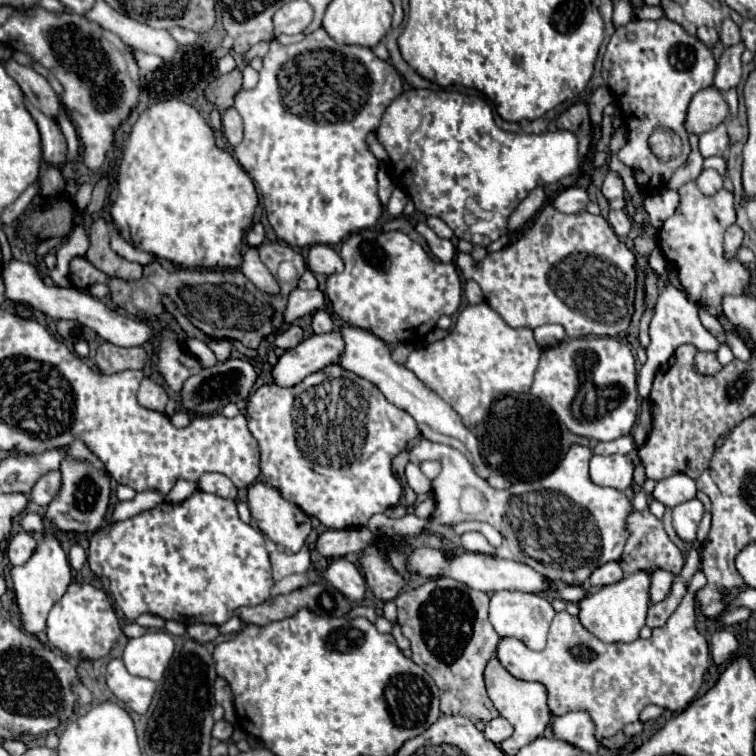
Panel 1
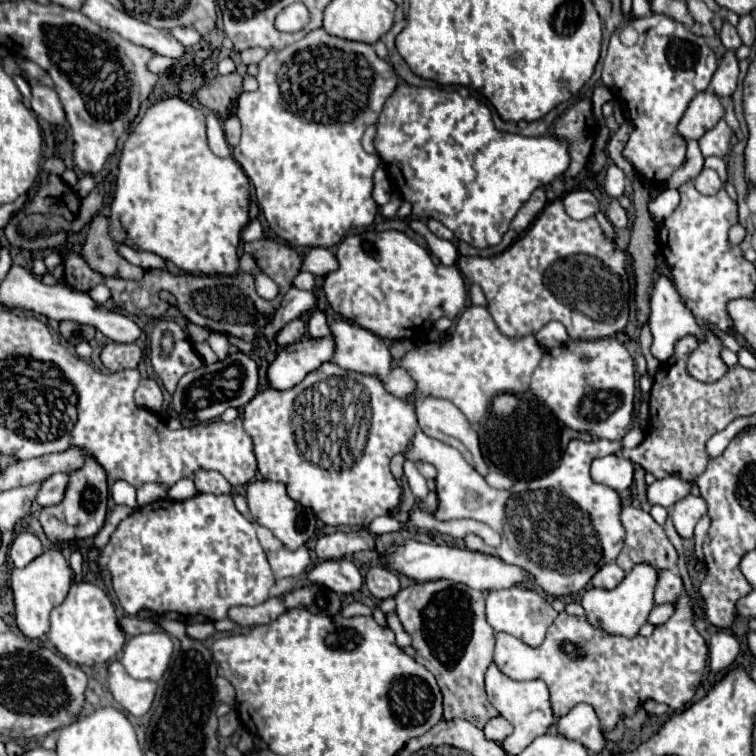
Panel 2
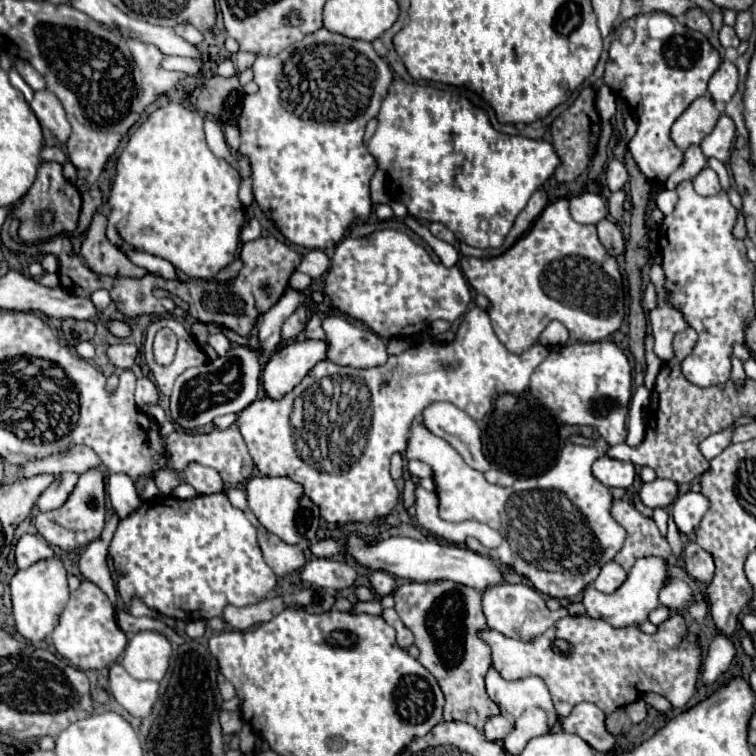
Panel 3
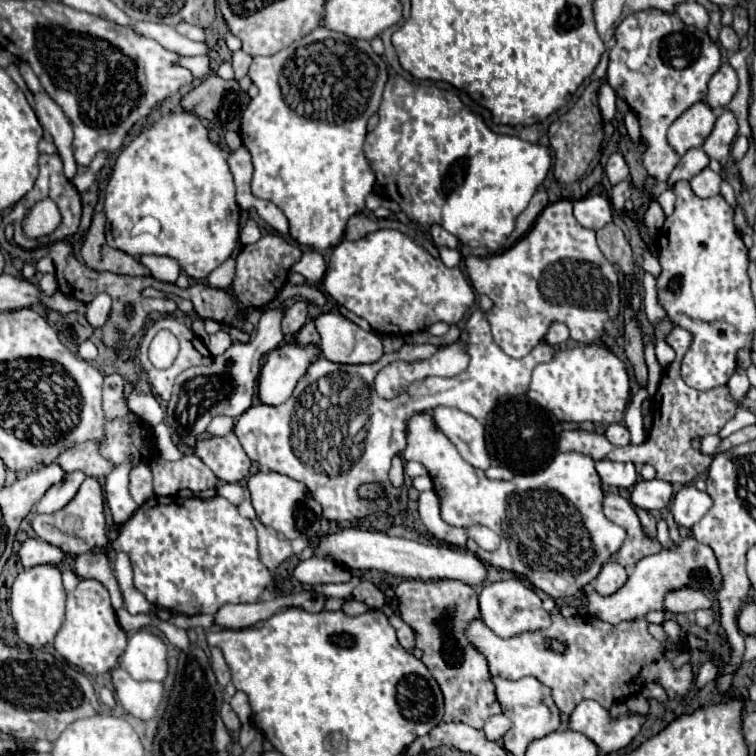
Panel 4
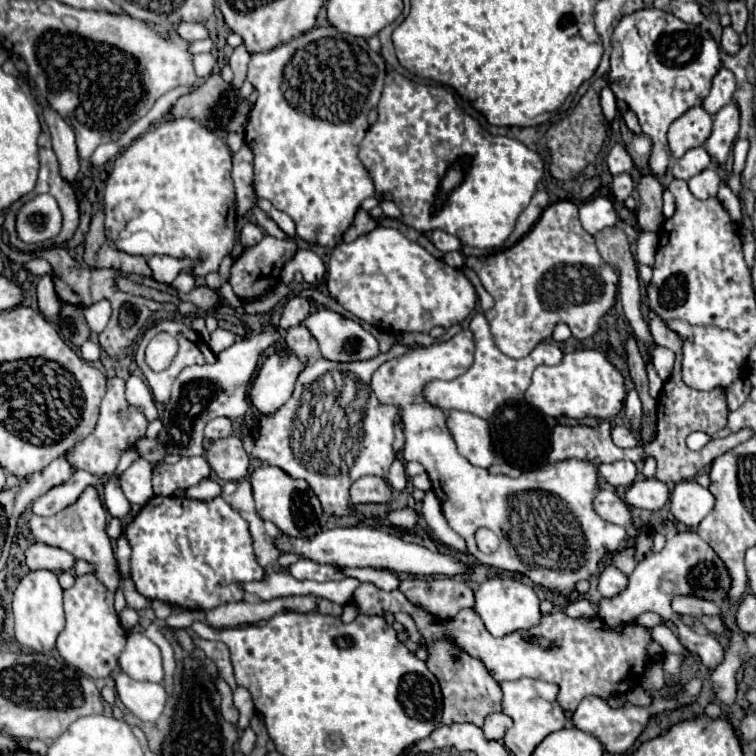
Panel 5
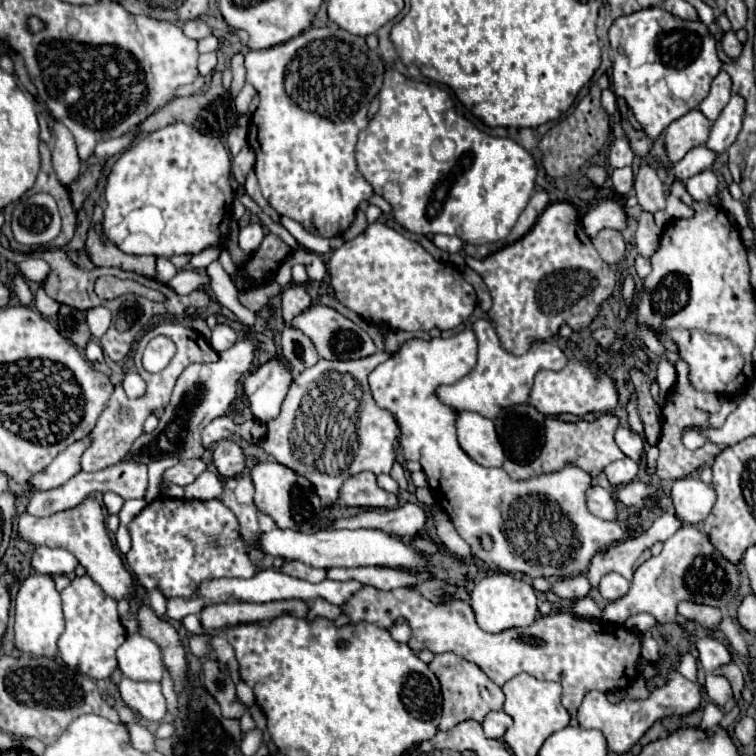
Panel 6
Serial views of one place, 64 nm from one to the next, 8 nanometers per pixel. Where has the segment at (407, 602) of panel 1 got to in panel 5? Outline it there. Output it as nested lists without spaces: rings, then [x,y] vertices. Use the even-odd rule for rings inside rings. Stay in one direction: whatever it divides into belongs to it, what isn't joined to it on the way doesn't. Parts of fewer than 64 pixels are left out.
[[[404,578],[400,590],[438,618],[452,618],[460,608],[474,606],[472,588],[454,578]],[[436,642],[428,646],[428,670],[438,678],[444,698],[444,716],[442,724],[454,722],[472,722],[476,726],[484,724],[484,718],[492,712],[502,712],[502,690],[500,684],[488,674],[484,664],[478,658],[464,654],[452,642]]]

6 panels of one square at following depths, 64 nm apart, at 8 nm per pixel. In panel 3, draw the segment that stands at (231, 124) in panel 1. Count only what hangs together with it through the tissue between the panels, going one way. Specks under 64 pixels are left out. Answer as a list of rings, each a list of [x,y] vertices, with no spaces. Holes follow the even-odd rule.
[[[226,126],[226,128],[224,128],[224,138],[226,138],[230,150],[236,152],[238,146],[240,146],[240,130],[238,130],[236,126]]]

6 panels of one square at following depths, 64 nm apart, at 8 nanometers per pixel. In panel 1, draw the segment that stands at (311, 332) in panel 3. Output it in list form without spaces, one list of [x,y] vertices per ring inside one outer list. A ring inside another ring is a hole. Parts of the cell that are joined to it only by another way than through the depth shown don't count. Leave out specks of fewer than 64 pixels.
[[[318,310],[318,312],[312,316],[312,330],[314,330],[314,334],[332,332],[332,330],[334,330],[334,324],[332,324],[332,320],[330,320],[330,314],[324,312],[324,310]]]

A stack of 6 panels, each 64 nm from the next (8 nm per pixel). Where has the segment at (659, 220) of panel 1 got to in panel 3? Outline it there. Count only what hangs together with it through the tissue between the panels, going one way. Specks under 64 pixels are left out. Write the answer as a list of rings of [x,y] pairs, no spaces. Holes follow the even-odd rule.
[[[660,190],[658,196],[656,196],[656,206],[664,212],[664,214],[670,214],[674,210],[674,204],[676,204],[678,196],[674,190]]]

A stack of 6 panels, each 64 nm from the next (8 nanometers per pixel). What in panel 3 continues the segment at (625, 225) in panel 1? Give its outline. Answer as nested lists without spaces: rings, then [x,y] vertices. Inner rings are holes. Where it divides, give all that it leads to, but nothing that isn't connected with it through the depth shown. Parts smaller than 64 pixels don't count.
[[[616,190],[616,192],[612,192],[612,196],[610,196],[610,200],[608,200],[610,216],[612,216],[614,220],[618,220],[618,222],[622,220],[622,214],[624,214],[624,208],[622,208],[624,200],[626,200],[626,192],[624,192],[624,190]]]

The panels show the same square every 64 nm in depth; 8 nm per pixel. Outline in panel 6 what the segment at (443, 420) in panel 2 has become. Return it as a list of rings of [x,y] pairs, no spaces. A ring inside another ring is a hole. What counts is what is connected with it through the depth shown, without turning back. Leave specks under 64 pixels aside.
[[[460,412],[458,416],[458,442],[462,450],[476,463],[500,468],[504,464],[504,448],[492,420],[476,412]]]

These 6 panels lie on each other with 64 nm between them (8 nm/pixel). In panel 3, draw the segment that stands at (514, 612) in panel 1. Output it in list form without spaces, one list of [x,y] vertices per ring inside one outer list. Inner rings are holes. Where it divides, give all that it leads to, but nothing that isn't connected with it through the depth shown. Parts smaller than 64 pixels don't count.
[[[502,582],[496,586],[488,586],[482,594],[482,608],[484,608],[488,628],[498,630],[500,634],[504,634],[508,638],[528,640],[528,638],[540,636],[560,618],[558,612],[552,612],[546,608],[544,596],[526,584]]]

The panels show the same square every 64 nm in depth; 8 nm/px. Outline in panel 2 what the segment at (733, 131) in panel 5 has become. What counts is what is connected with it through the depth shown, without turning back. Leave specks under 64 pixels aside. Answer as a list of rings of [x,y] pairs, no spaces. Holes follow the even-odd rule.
[[[720,120],[712,130],[708,130],[700,138],[700,150],[704,156],[724,158],[730,152],[730,140],[732,140],[732,128],[726,124],[726,120]]]

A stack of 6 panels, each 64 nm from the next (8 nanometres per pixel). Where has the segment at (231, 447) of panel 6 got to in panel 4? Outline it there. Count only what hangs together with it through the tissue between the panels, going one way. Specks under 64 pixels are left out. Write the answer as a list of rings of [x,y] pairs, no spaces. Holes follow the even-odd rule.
[[[236,434],[224,438],[206,438],[200,440],[196,456],[222,480],[222,482],[240,482],[250,474],[250,458],[244,454]]]

